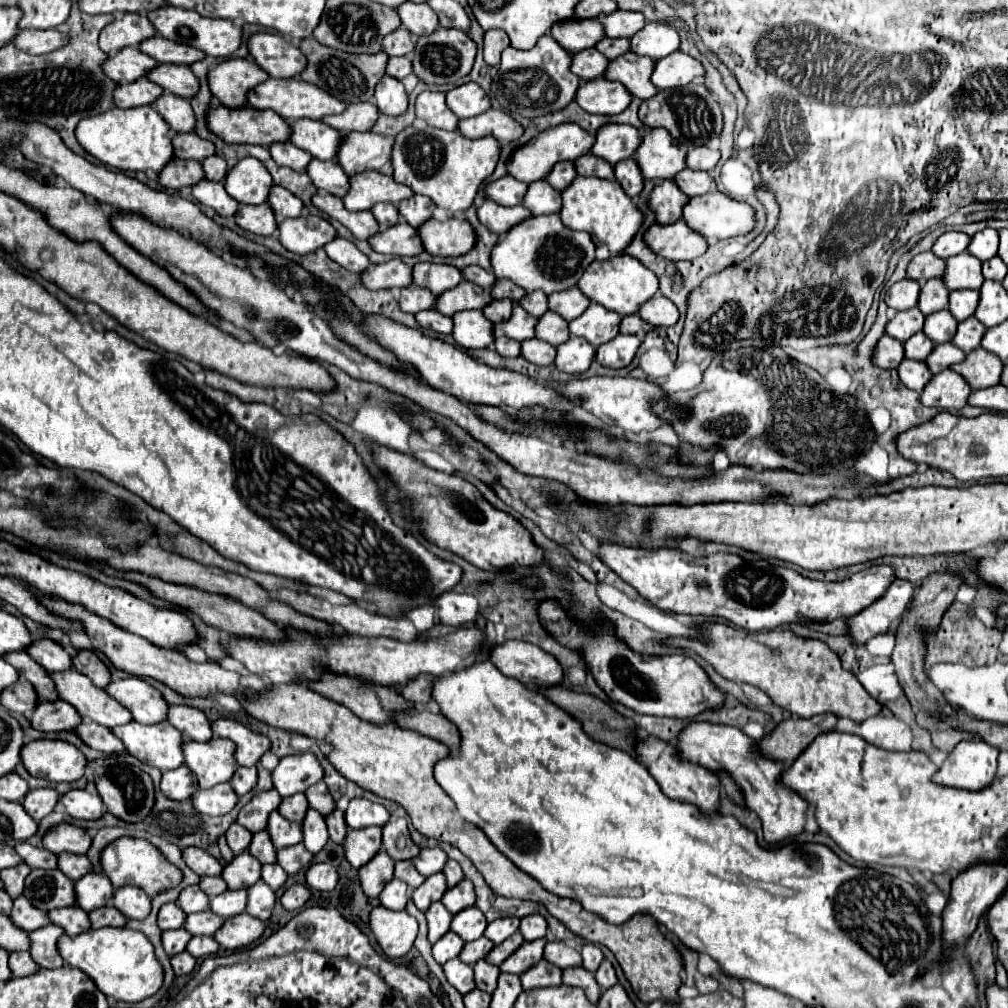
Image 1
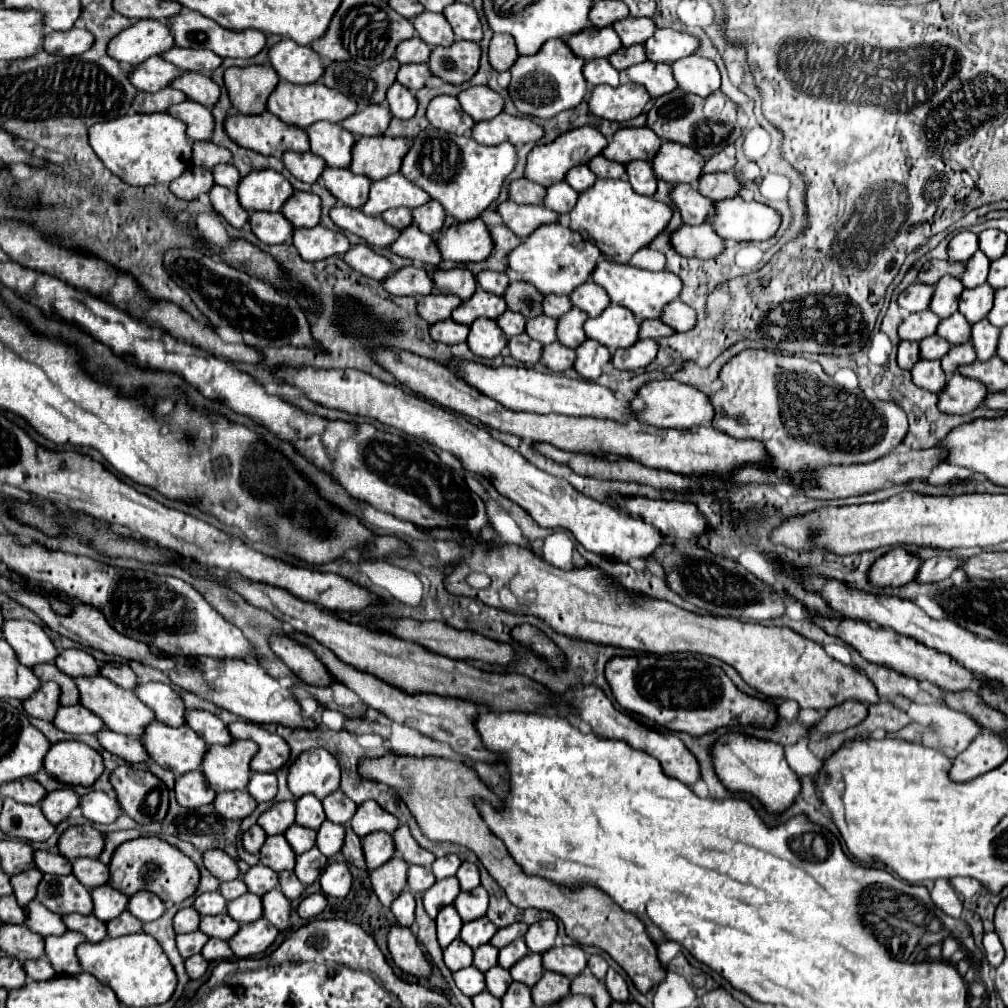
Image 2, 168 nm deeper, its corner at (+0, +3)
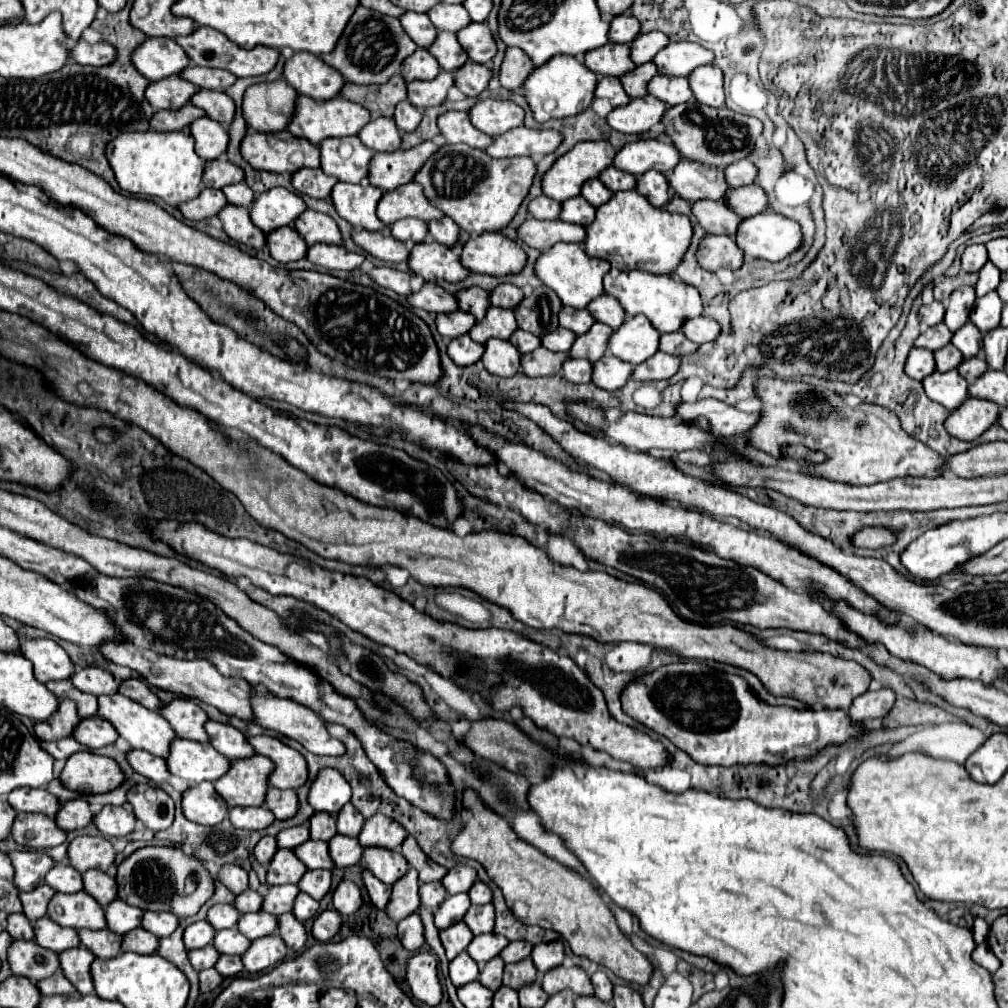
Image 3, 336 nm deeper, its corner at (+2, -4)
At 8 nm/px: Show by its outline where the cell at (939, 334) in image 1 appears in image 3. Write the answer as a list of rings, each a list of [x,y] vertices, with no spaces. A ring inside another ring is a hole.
[[[966,323],[966,327],[962,327],[960,331],[954,333],[954,347],[958,347],[962,351],[962,355],[966,355],[966,359],[974,357],[980,353],[982,349],[982,333],[974,323]]]

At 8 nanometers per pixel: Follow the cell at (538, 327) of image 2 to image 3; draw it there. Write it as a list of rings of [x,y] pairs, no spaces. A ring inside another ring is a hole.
[[[560,327],[558,331],[542,337],[542,347],[546,347],[548,351],[570,351],[576,337],[578,335],[574,331],[568,331],[568,329]]]

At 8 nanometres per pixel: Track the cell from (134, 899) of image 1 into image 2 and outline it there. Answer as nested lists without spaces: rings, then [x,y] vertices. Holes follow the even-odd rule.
[[[140,890],[134,896],[130,896],[128,912],[134,914],[140,922],[152,922],[162,916],[164,904],[156,894],[152,894],[148,890]]]

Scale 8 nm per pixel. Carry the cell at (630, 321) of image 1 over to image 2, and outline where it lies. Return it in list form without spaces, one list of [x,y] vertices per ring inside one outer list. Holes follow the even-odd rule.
[[[642,320],[640,322],[640,330],[638,330],[638,338],[662,338],[662,336],[668,336],[668,334],[674,334],[674,330],[666,324],[662,324],[660,320]]]

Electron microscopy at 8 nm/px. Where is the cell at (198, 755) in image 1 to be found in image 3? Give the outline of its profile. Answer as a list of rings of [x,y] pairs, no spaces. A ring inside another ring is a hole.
[[[254,755],[250,759],[234,761],[228,775],[214,785],[228,807],[262,807],[266,803],[266,791],[270,789],[268,777],[272,771],[272,759]]]

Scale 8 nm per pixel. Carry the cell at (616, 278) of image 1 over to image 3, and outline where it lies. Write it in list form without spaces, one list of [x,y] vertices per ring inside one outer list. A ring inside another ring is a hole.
[[[618,271],[608,273],[604,279],[604,289],[608,295],[616,297],[628,315],[646,315],[654,327],[662,333],[678,331],[686,319],[702,317],[704,305],[696,287],[676,281],[670,275],[646,275],[642,271]]]

